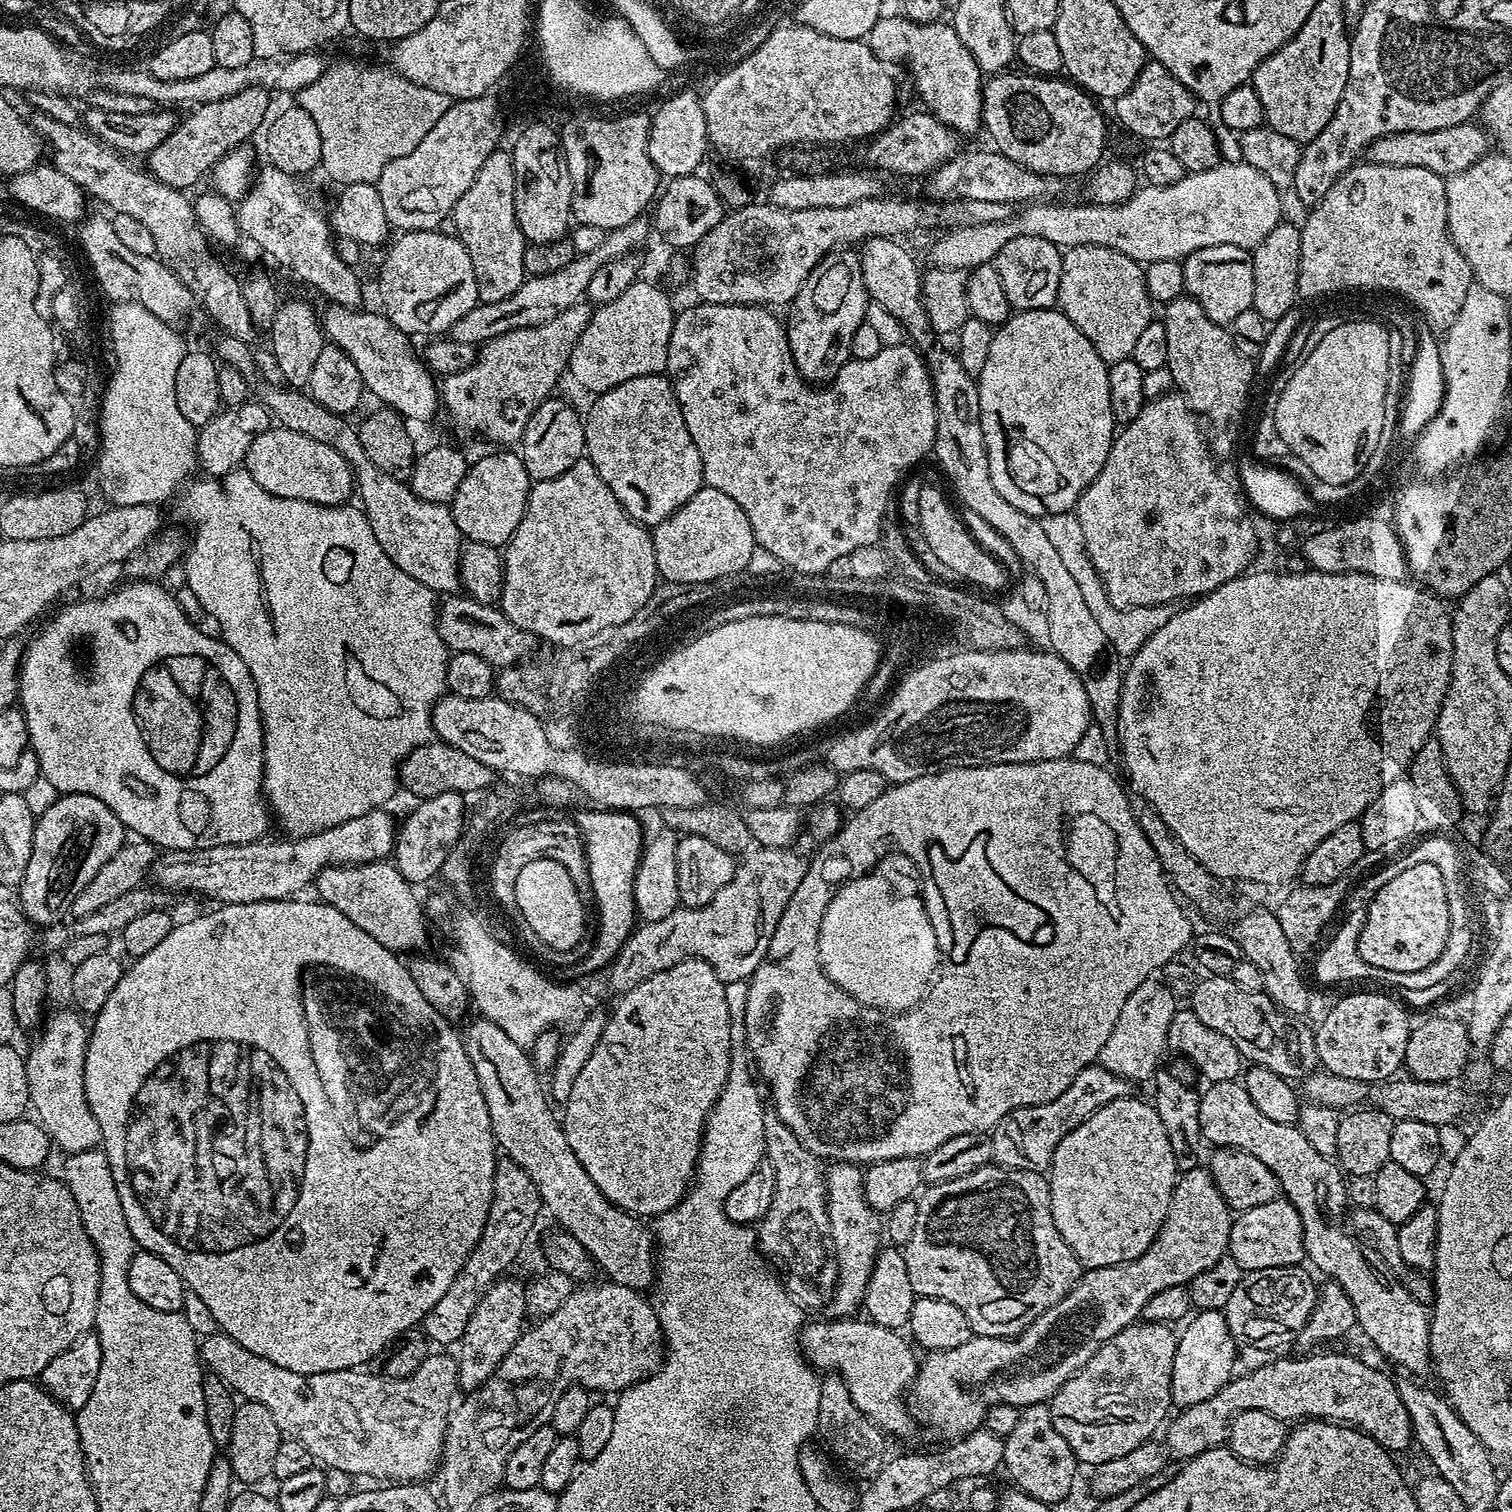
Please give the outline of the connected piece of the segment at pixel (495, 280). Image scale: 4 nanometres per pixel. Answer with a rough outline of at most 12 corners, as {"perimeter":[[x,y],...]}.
{"perimeter":[[491,152],[451,214],[482,304],[526,278],[514,166]]}

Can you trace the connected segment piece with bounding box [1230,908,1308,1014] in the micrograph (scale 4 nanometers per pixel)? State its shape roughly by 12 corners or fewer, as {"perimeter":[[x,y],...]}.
{"perimeter":[[1275,911],[1248,912],[1230,935],[1264,993],[1304,1014],[1308,988]]}

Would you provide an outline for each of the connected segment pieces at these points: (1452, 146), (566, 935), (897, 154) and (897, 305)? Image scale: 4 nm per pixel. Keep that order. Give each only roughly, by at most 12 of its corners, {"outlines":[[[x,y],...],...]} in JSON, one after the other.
{"outlines":[[[1479,123],[1395,132],[1362,156],[1450,177],[1483,158]],[[553,860],[526,862],[515,911],[556,952],[584,936],[572,873]],[[929,111],[893,119],[867,141],[867,167],[923,177],[961,137]],[[896,238],[863,241],[868,299],[921,346],[922,268]]]}

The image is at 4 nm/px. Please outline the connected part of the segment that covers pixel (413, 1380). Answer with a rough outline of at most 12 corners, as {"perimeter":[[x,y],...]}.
{"perimeter":[[217,1331],[203,1367],[353,1478],[424,1482],[456,1361],[294,1374]]}

